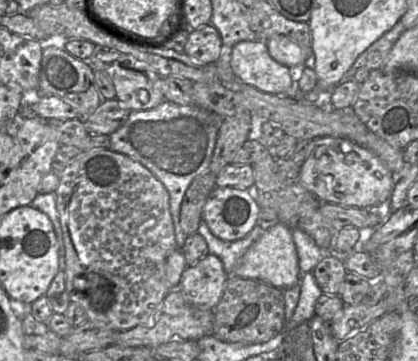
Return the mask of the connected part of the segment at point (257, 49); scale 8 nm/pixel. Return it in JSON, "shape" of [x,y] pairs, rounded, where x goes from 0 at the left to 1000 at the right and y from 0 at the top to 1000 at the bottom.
{"shape":[[[634,114],[569,116],[550,139],[550,177],[565,211],[620,252],[696,271],[722,271],[713,260],[711,208],[646,155]]]}

